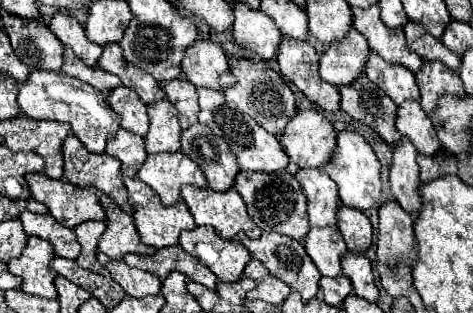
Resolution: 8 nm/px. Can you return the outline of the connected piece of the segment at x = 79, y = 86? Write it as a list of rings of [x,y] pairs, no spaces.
[[[44,70],[32,72],[30,78],[20,86],[18,104],[30,118],[68,122],[72,126],[72,132],[92,154],[104,154],[108,140],[114,138],[120,128],[118,114],[108,106],[108,94],[66,74],[52,74]]]

